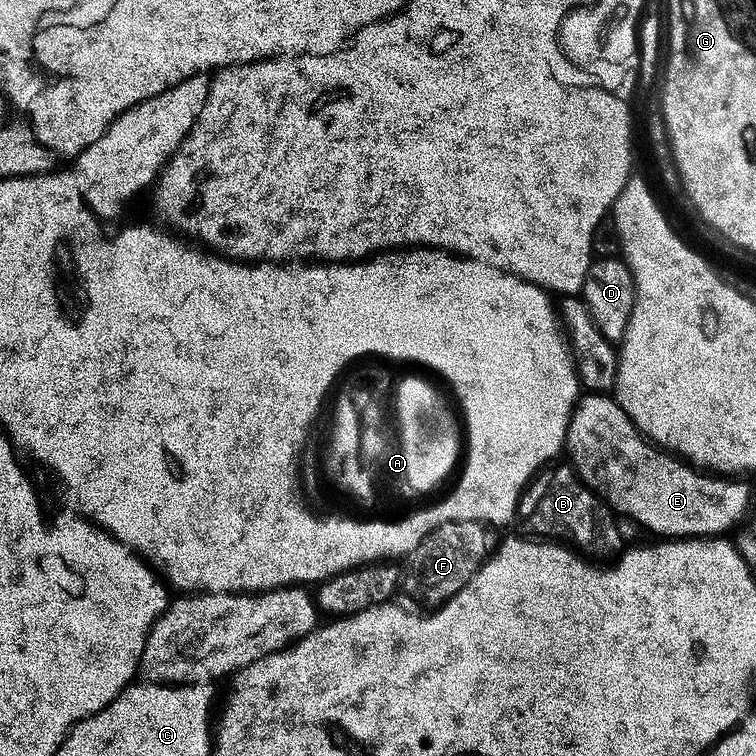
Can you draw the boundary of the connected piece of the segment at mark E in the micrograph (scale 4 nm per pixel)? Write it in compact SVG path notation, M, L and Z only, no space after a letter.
M588 394L577 404L570 422L567 455L576 473L597 496L608 503L617 517L629 516L636 524L641 524L656 538L724 538L731 528L739 529L749 519L752 508L752 488L744 478L729 478L719 474L709 474L686 460L665 452L657 444L638 430L634 422L622 410L622 406L608 394Z

